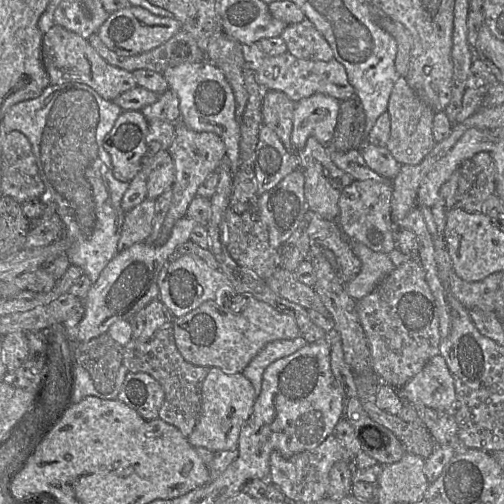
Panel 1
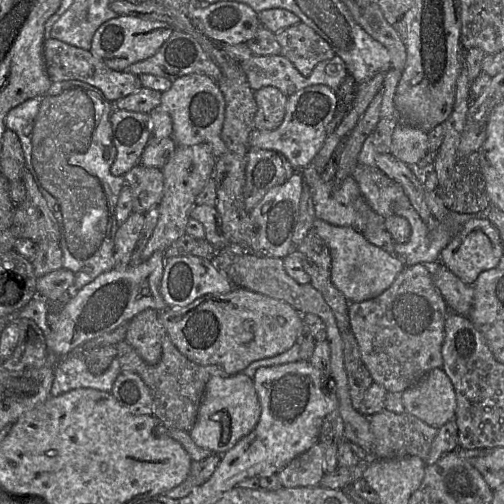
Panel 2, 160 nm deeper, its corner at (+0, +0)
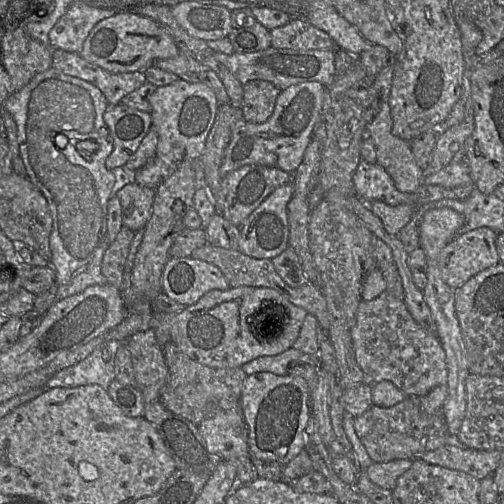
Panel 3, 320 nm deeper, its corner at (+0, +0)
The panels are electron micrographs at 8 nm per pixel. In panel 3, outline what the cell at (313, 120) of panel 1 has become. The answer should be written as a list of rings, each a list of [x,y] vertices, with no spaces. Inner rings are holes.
[[[304,82],[292,85],[280,92],[274,111],[264,123],[249,123],[242,121],[232,131],[231,140],[225,149],[220,174],[227,176],[230,172],[246,165],[263,165],[279,168],[289,174],[294,174],[304,158],[306,149],[313,139],[313,128],[320,116],[326,87],[319,82]]]

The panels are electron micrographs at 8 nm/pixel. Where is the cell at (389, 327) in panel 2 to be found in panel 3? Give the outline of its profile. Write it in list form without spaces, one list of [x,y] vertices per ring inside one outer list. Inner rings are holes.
[[[385,290],[373,300],[362,300],[357,309],[356,323],[351,328],[356,362],[369,383],[392,382],[406,396],[422,397],[439,385],[447,385],[445,351],[435,333],[420,326],[408,311],[405,302]]]

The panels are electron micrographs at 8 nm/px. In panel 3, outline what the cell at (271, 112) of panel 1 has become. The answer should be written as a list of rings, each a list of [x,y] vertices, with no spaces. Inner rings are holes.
[[[252,80],[243,85],[243,121],[264,123],[272,115],[280,90],[264,80]]]

